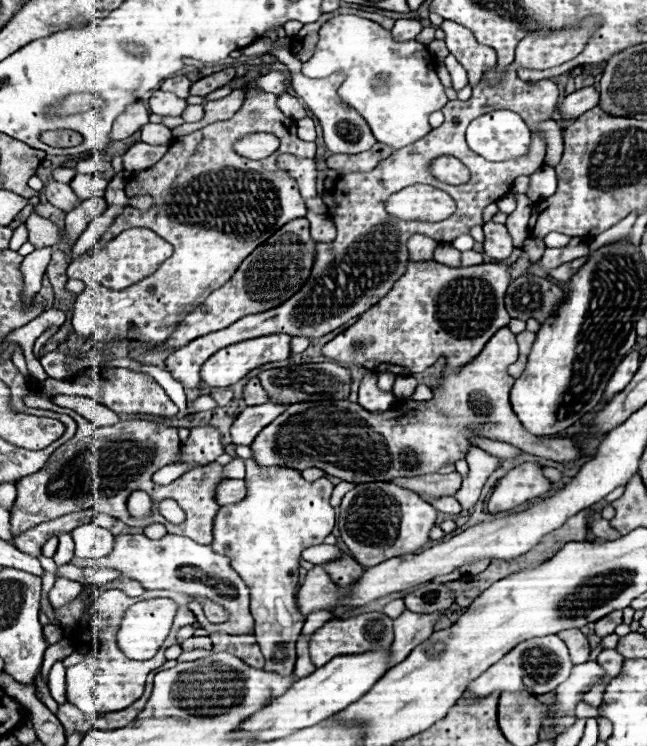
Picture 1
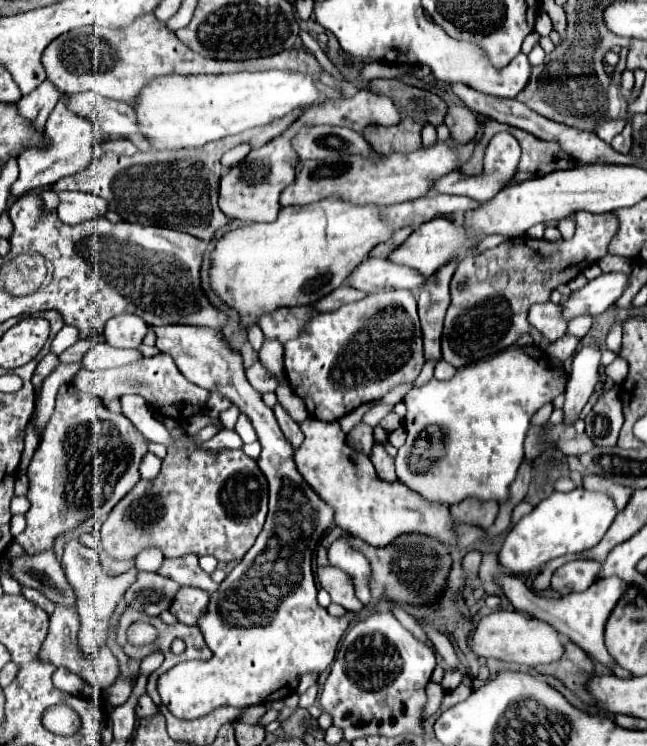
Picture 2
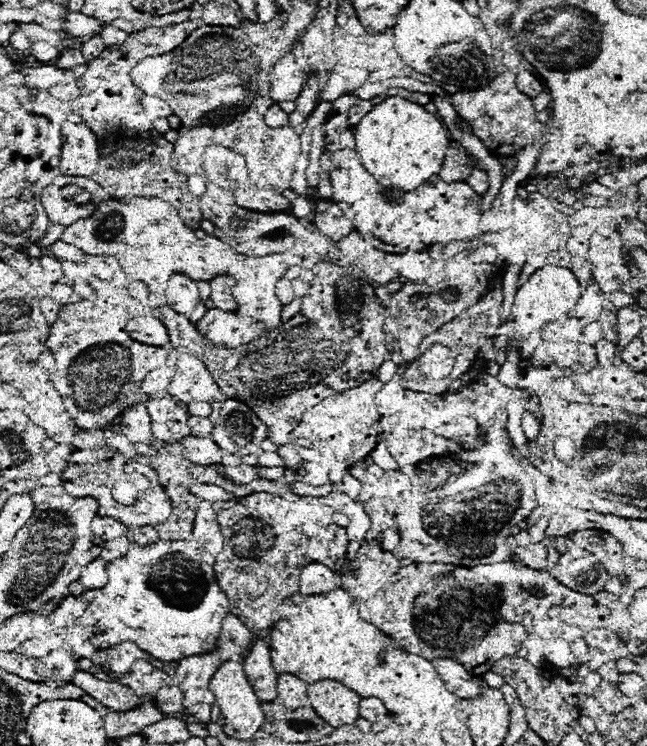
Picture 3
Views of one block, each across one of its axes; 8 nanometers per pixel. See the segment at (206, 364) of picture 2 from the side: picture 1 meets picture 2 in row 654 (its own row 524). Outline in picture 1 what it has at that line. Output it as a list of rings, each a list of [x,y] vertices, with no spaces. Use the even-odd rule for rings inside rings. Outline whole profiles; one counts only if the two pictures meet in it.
[[[252,458],[246,460],[246,482],[248,482],[248,496],[244,502],[228,504],[218,510],[214,516],[214,540],[212,548],[218,554],[230,558],[232,568],[240,574],[240,578],[250,588],[250,612],[254,616],[254,634],[262,654],[266,658],[264,670],[276,672],[280,676],[288,676],[294,672],[296,662],[296,640],[304,626],[304,616],[298,614],[296,608],[296,586],[298,586],[298,560],[300,552],[308,546],[322,544],[322,540],[334,530],[336,516],[334,508],[330,506],[332,482],[326,478],[318,478],[314,482],[307,482],[294,468],[260,468]]]

